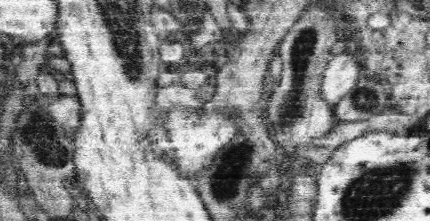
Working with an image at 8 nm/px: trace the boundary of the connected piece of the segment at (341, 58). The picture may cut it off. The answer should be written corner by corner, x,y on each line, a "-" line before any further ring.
345,53
332,57
321,73
318,84
319,101
334,106
349,92
358,77
357,58

